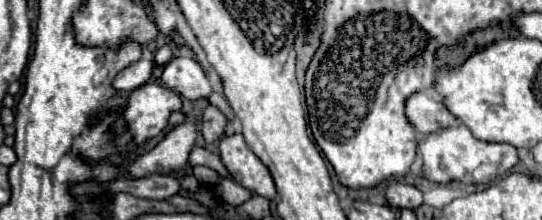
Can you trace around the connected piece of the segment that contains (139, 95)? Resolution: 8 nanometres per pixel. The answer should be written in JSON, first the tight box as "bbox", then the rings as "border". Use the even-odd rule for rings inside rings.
{"bbox":[124,82,182,144],"border":[[[148,82],[128,96],[124,116],[130,134],[138,144],[142,144],[160,134],[166,128],[168,116],[180,108],[182,100],[174,90]]]}

